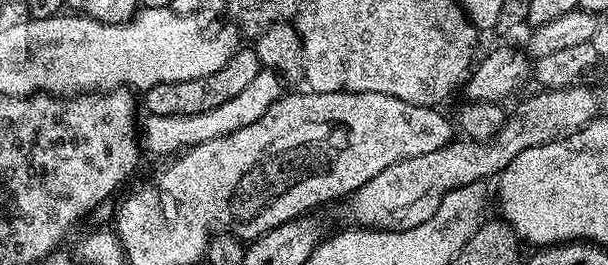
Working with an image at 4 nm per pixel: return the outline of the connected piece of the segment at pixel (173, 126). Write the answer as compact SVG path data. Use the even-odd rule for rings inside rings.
M260 70L260 73L241 90L240 96L232 96L229 100L224 100L221 104L210 106L207 111L198 114L186 116L153 116L147 117L148 121L142 124L142 144L145 149L148 148L156 156L168 156L171 152L174 154L183 153L185 150L197 148L202 142L210 142L214 138L222 138L226 134L234 134L238 130L242 130L246 126L250 126L250 122L258 122L258 118L262 118L266 114L266 110L270 110L270 106L274 106L276 101L282 95L282 78L279 73L270 70Z

